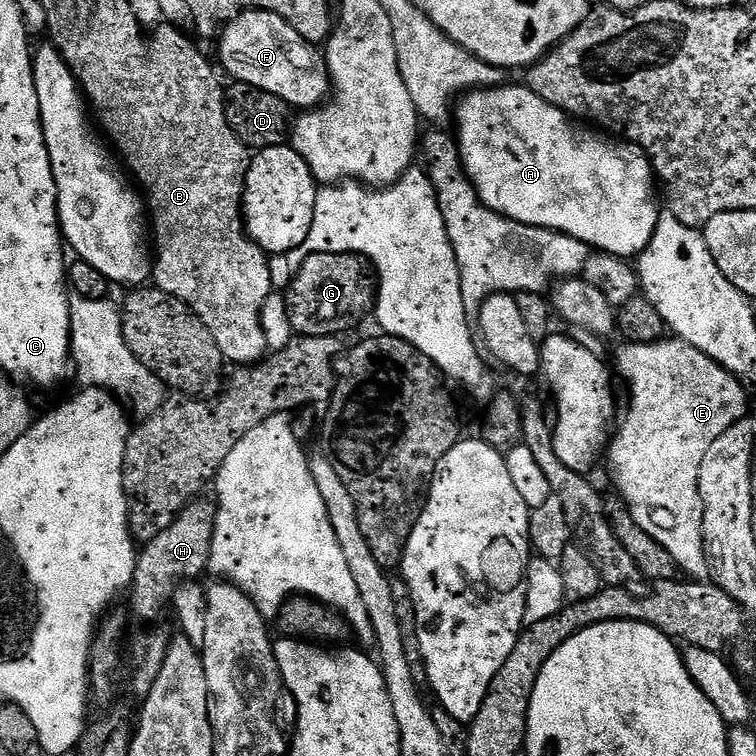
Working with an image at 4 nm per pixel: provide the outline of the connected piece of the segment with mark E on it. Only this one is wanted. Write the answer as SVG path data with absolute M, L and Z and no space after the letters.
M665 338L656 344L628 342L623 346L616 352L614 368L632 391L632 405L625 416L623 413L606 452L607 459L612 459L619 495L632 512L634 522L668 551L677 569L685 568L692 578L707 577L710 569L704 553L704 507L698 486L702 458L706 458L714 438L722 438L730 426L749 415L749 389L714 358L682 339Z

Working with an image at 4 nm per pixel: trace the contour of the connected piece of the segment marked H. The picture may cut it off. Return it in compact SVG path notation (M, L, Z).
M197 498L192 503L187 504L178 514L178 518L158 538L147 541L148 548L139 553L134 578L130 589L132 596L132 612L140 620L156 620L169 607L175 588L183 581L195 581L200 575L210 568L212 559L212 539L214 538L214 526L216 525L216 504L209 502L207 504L204 498Z

